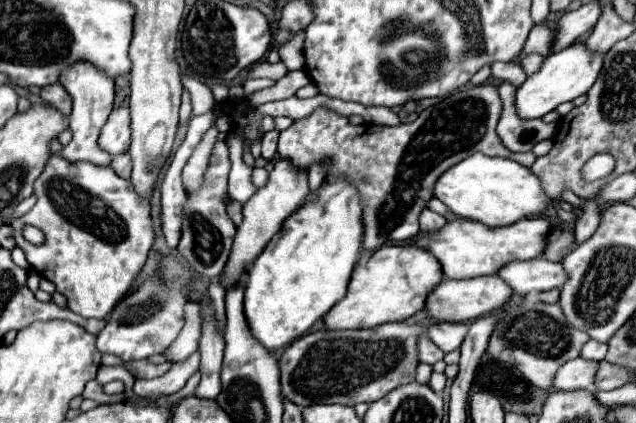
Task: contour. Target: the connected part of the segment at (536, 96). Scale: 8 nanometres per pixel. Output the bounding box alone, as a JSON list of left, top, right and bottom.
[515,44,603,118]

